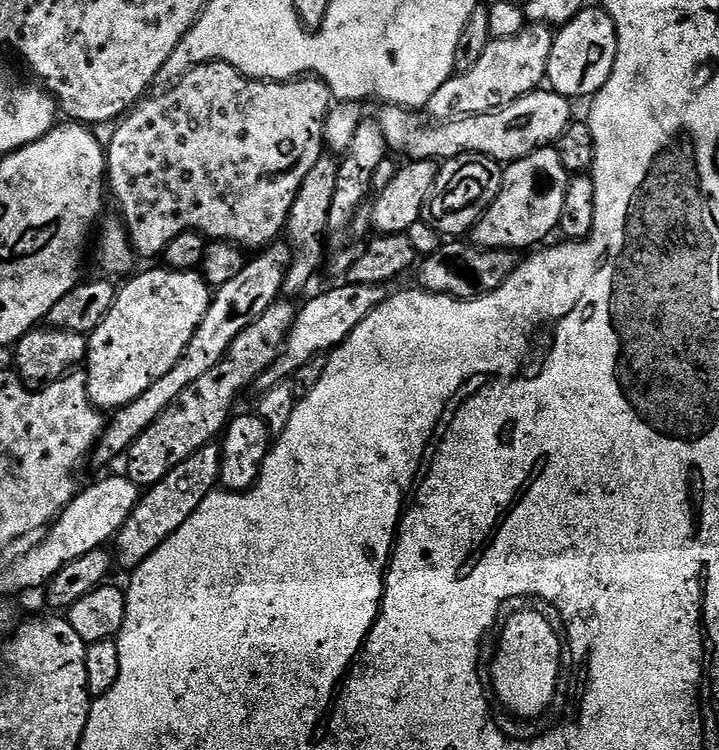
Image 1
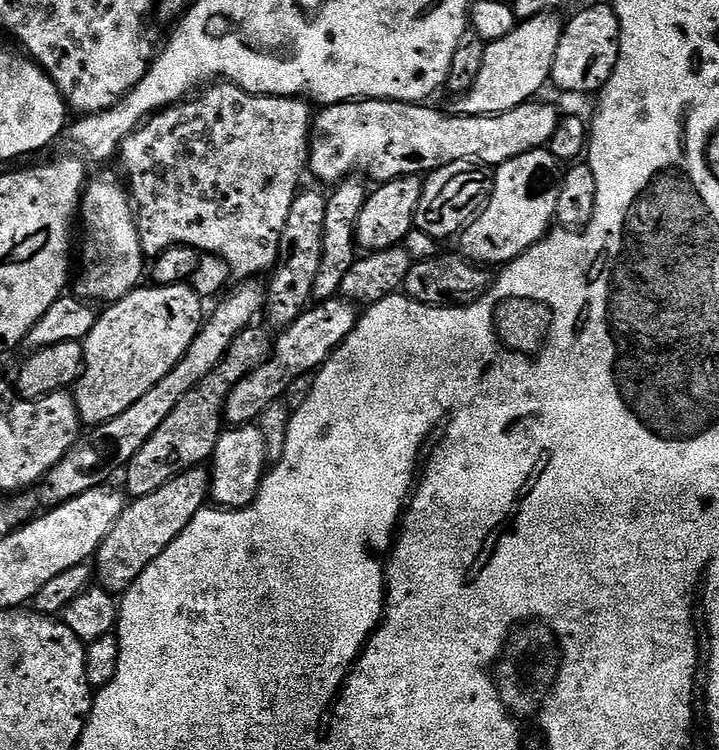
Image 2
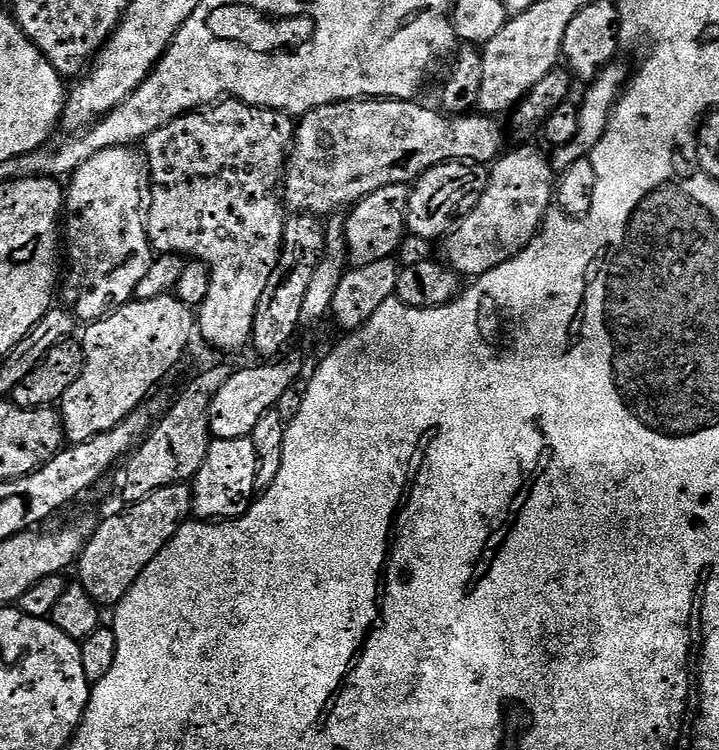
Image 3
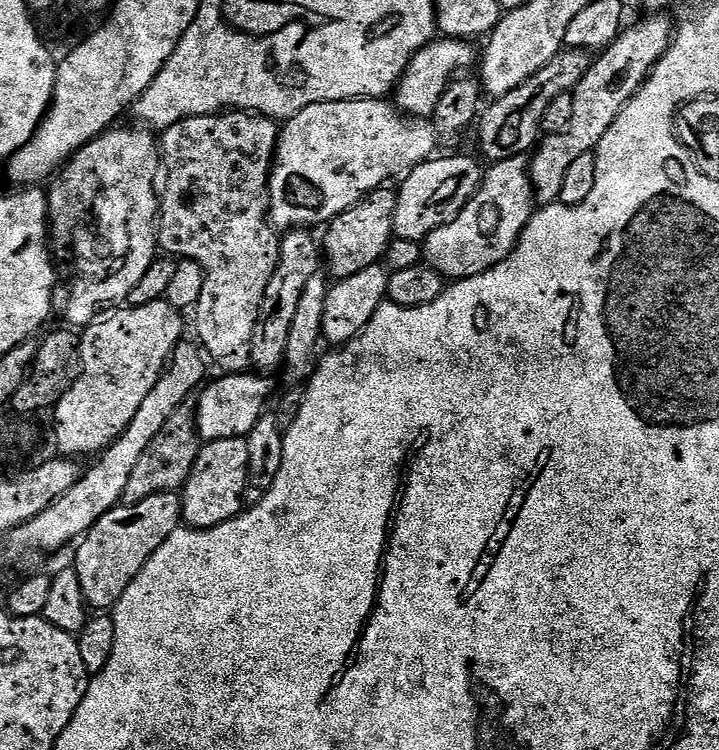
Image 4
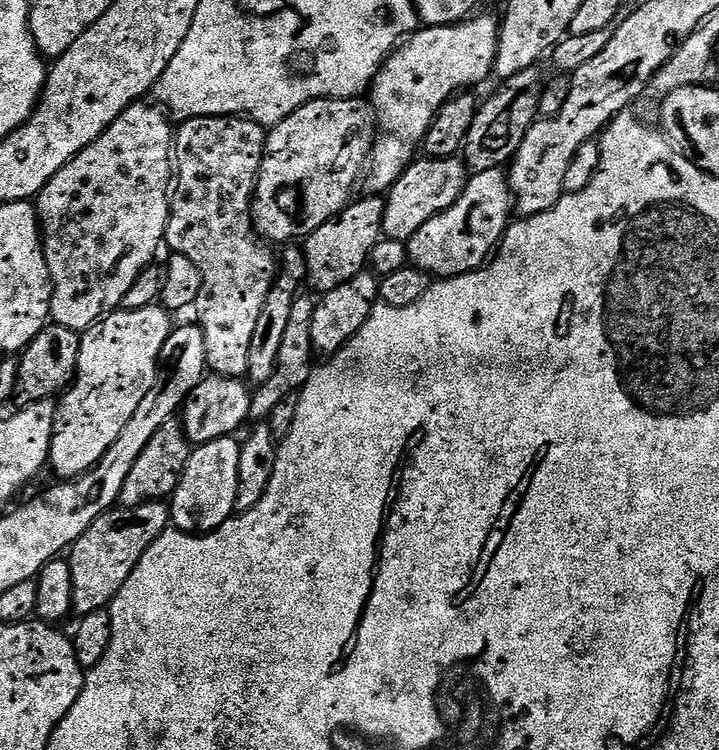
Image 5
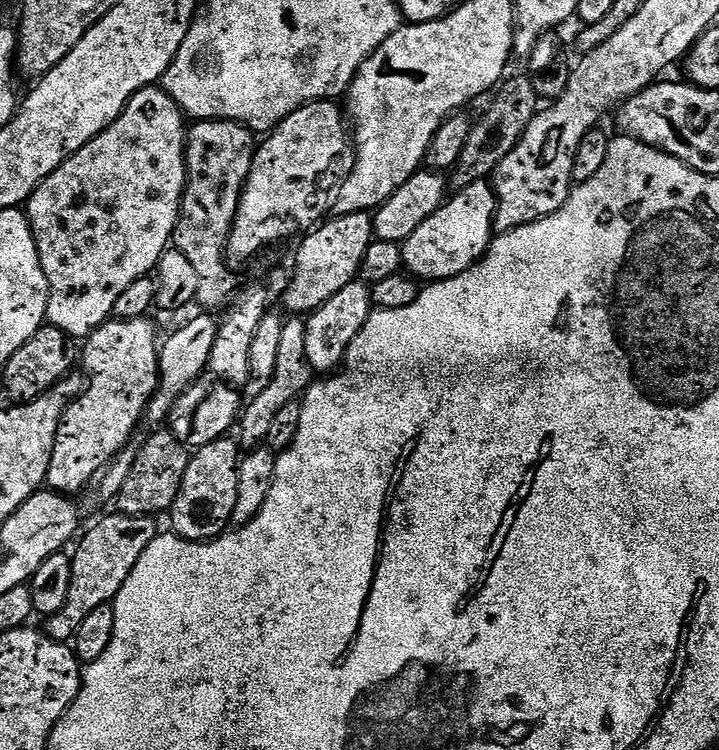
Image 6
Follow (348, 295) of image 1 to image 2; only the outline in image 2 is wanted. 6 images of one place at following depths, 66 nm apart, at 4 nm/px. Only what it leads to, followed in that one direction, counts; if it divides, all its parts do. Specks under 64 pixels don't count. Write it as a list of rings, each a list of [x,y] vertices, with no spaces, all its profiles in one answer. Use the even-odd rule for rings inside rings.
[[[343,298],[313,303],[289,328],[283,329],[277,335],[280,337],[274,340],[272,355],[268,357],[268,361],[258,365],[233,386],[224,402],[223,419],[232,426],[259,421],[261,414],[283,397],[290,382],[294,382],[300,376],[315,373],[321,364],[328,361],[340,343],[352,333],[357,319],[357,309]]]

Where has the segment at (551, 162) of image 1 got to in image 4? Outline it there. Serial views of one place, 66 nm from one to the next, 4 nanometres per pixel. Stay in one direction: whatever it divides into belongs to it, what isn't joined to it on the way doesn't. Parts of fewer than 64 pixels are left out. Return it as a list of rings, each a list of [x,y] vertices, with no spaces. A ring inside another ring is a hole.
[[[528,156],[495,161],[483,173],[480,188],[462,214],[446,226],[434,230],[422,241],[422,260],[449,281],[474,278],[502,262],[516,249],[520,235],[534,213],[532,173]]]

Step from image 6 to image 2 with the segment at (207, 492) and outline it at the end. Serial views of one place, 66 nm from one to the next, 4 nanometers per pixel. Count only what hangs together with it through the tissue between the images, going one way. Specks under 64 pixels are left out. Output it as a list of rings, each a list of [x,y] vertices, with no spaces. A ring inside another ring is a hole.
[[[255,423],[232,426],[221,431],[210,457],[208,495],[211,503],[225,510],[248,507],[258,494],[260,482],[264,478],[264,455],[264,436]]]

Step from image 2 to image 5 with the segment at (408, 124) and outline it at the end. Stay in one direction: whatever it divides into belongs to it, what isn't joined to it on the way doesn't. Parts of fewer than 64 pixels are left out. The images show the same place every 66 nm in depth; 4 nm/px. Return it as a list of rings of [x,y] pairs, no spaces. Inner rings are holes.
[[[364,98],[306,102],[298,110],[294,110],[294,114],[290,114],[282,122],[274,125],[268,132],[268,141],[264,147],[264,157],[262,158],[262,166],[260,167],[260,177],[256,180],[256,195],[252,198],[252,226],[256,230],[256,235],[265,241],[271,242],[273,245],[280,244],[279,246],[284,246],[289,242],[299,241],[296,240],[299,236],[301,238],[311,236],[314,230],[318,230],[318,226],[322,226],[322,222],[334,218],[343,208],[347,208],[354,199],[352,191],[355,190],[356,183],[359,180],[361,183],[362,177],[365,175],[366,165],[369,163],[372,145],[375,144],[377,135],[378,121],[370,107],[369,101]]]

